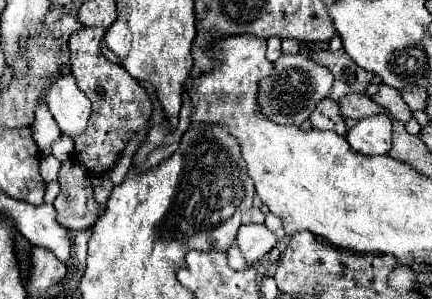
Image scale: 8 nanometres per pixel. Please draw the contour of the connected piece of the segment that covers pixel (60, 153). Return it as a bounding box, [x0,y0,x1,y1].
[53,136,73,162]

